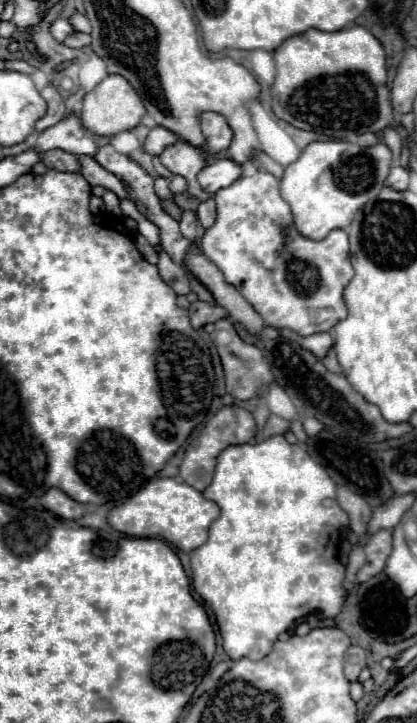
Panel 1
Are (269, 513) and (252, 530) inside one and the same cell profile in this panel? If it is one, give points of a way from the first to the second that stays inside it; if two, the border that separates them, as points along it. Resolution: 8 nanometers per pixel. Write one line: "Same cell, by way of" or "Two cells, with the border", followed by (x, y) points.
Same cell, by way of (260, 521)

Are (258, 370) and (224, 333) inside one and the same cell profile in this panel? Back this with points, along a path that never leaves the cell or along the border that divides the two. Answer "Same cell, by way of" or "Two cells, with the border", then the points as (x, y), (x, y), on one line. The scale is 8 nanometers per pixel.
Same cell, by way of (238, 351)

